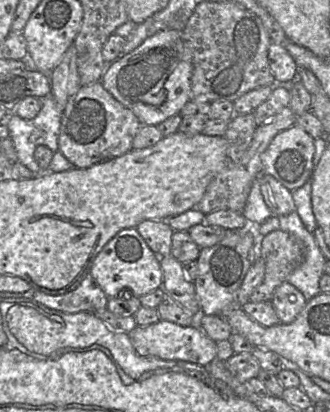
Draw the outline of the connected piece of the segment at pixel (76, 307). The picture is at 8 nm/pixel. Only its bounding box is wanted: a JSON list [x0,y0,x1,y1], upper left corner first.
[33,273,109,313]

